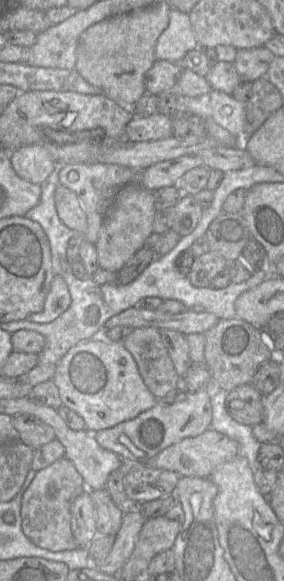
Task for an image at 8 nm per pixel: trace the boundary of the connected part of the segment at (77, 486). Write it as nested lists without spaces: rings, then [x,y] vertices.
[[[65,457],[37,471],[21,499],[20,514],[24,535],[36,546],[51,552],[77,549],[79,546],[71,530],[70,508],[85,488],[81,475]]]

